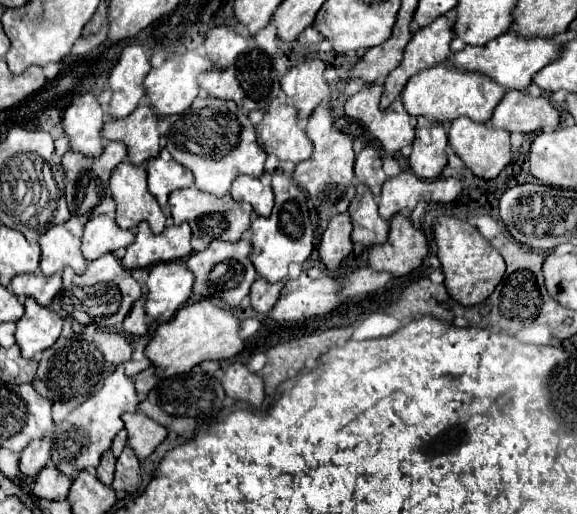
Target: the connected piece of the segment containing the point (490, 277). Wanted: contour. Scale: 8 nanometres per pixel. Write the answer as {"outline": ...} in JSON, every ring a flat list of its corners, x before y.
{"outline":[[453,216,437,218,437,224,433,224,433,238,437,242,437,258,445,274,445,288,449,296,463,306,485,302,505,274,503,256,479,234,475,226]]}

